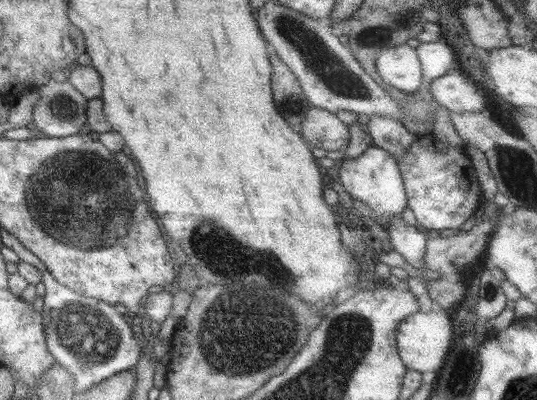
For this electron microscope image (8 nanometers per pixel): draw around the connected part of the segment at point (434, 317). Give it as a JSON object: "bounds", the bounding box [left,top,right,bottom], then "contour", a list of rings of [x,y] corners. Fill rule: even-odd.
{"bounds":[395,305,453,373],"contour":[[[436,305],[429,313],[417,311],[404,317],[395,330],[396,348],[404,366],[409,370],[420,371],[421,373],[437,371],[439,367],[443,367],[449,345],[451,345],[453,339],[453,330],[450,323],[451,318],[448,310]]]}

